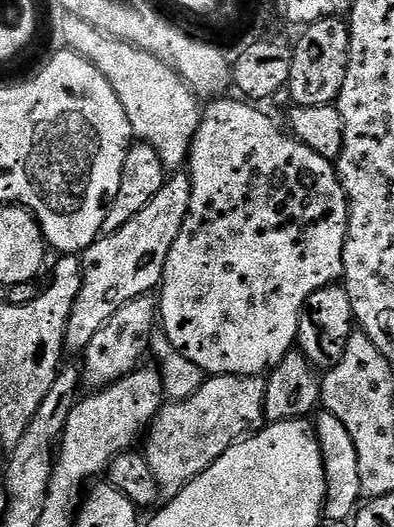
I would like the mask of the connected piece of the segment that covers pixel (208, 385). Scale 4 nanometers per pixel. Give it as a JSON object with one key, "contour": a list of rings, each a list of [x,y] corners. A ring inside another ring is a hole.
{"contour":[[[217,374],[208,377],[193,396],[164,405],[151,424],[145,449],[153,476],[157,476],[160,499],[177,497],[185,484],[201,476],[201,472],[213,465],[230,446],[263,429],[266,391],[266,377]]]}

